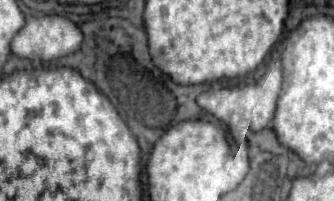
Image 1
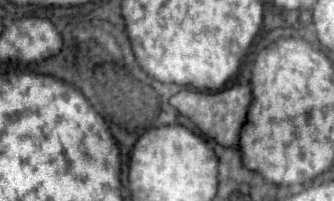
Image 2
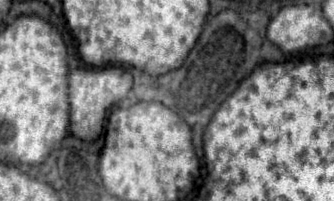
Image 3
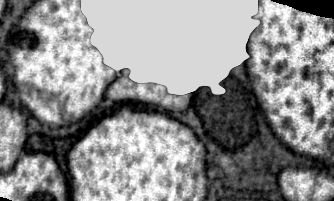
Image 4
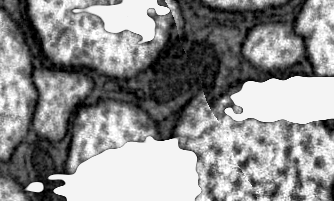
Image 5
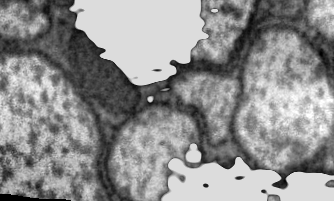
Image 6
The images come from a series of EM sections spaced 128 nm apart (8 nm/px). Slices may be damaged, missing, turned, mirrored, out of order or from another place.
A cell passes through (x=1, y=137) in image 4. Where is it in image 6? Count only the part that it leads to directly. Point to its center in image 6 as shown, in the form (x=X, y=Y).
(x=333, y=9)

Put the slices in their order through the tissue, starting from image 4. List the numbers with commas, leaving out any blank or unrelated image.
4, 2, 1, 6, 3, 5

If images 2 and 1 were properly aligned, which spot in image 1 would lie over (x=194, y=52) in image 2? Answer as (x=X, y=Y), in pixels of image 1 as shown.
(x=212, y=56)

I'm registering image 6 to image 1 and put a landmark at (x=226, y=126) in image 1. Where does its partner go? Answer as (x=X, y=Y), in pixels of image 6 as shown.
(x=189, y=118)

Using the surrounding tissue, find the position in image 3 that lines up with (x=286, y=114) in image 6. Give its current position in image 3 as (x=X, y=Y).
(x=24, y=108)

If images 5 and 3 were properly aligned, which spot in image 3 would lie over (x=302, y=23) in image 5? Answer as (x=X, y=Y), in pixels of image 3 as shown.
(x=327, y=2)

